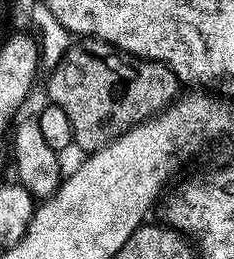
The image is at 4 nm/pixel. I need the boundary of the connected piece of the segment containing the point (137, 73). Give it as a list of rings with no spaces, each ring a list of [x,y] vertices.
[[[82,39],[71,44],[70,50],[49,70],[50,82],[46,85],[49,104],[60,107],[72,123],[74,145],[83,149],[83,154],[95,153],[100,147],[112,143],[132,127],[174,104],[180,93],[180,82],[175,73],[158,61],[144,61],[129,56],[104,41]]]

